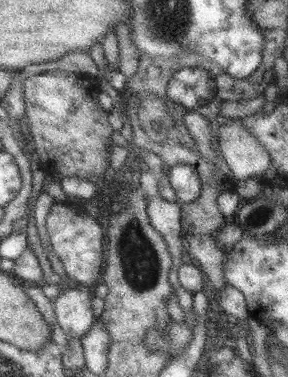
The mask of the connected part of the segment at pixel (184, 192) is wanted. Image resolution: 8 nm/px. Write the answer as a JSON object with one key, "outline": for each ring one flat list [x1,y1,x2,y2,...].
{"outline":[[180,163,166,168,165,174,179,204,191,203,200,194,202,185,193,166]]}

